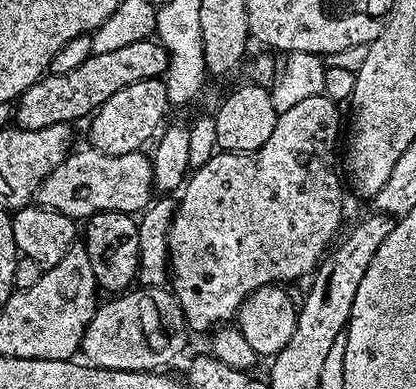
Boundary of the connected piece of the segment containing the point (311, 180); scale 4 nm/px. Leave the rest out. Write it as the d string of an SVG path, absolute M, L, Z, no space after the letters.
M323 93L305 97L275 118L274 128L268 133L268 141L264 141L264 145L260 145L260 149L245 153L215 153L203 167L189 172L188 178L177 196L177 198L179 197L178 203L176 199L176 206L172 211L165 241L168 252L168 287L170 285L174 290L174 299L178 302L178 307L182 310L182 315L192 330L206 333L225 324L235 316L239 304L246 299L246 296L252 294L256 289L271 285L290 285L293 279L303 278L302 280L305 280L318 266L324 250L335 238L334 233L342 221L342 187L344 191L344 183L340 175L340 180L338 180L338 175L334 172L334 142L338 139L338 109L340 109L339 104L326 98Z

